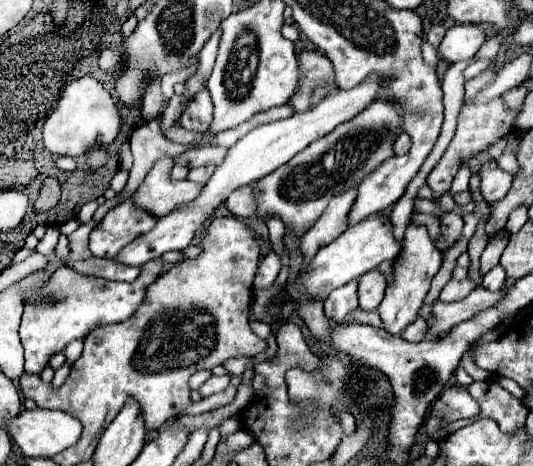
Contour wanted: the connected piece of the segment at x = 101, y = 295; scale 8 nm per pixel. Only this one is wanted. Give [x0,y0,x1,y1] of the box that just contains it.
[20,259,166,373]

